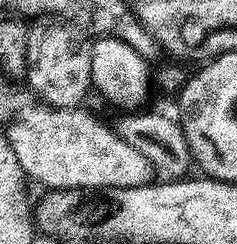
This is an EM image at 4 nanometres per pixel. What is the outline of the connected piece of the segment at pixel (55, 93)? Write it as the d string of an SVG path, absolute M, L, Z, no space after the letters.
M36 22L28 29L27 87L50 108L79 108L85 103L83 100L88 92L93 91L91 55L80 49L79 42L72 35L73 29L64 22Z

